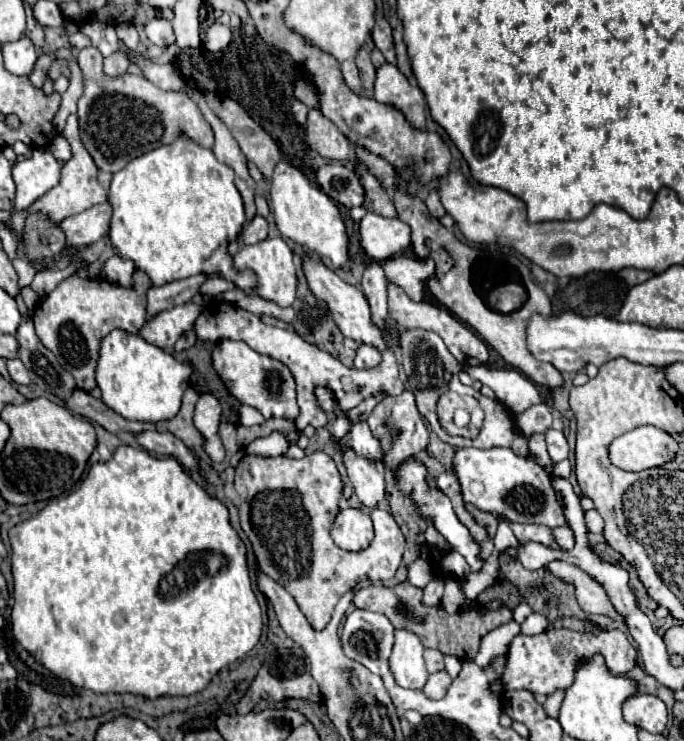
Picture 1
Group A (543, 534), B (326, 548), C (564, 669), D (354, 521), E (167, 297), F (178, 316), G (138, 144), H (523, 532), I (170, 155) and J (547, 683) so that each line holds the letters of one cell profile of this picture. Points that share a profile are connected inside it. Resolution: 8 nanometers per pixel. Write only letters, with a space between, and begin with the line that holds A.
A H
B
C J
D
E
F
G
I

